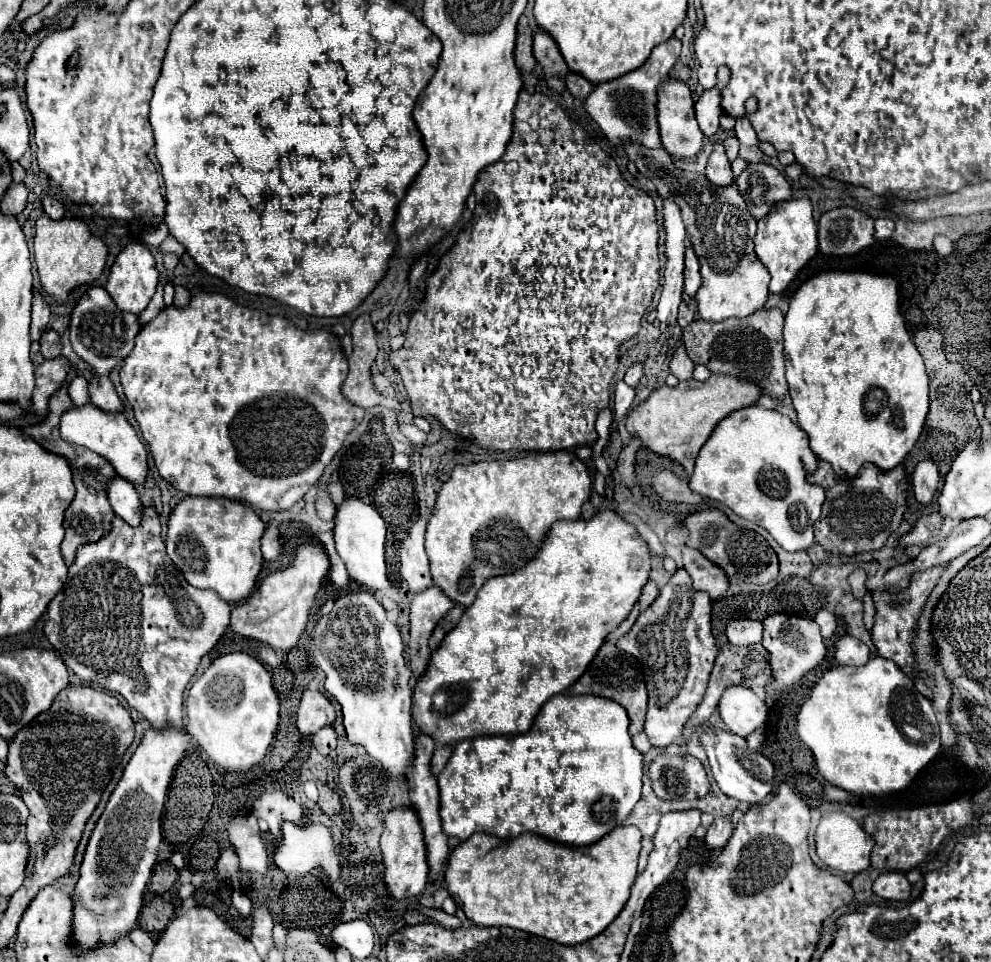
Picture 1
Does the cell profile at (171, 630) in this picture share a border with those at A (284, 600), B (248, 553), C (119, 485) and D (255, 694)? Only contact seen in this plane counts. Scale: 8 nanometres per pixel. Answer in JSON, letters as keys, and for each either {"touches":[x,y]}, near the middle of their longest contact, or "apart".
{"A":{"touches":[230,615]},"B":{"touches":[191,584]},"C":{"touches":[130,523]},"D":{"touches":[184,715]}}

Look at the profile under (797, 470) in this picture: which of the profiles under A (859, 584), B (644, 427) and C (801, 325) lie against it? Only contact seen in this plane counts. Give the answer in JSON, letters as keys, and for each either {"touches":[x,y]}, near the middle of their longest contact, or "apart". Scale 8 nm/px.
{"A":"apart","B":{"touches":[711,433]},"C":{"touches":[807,439]}}

